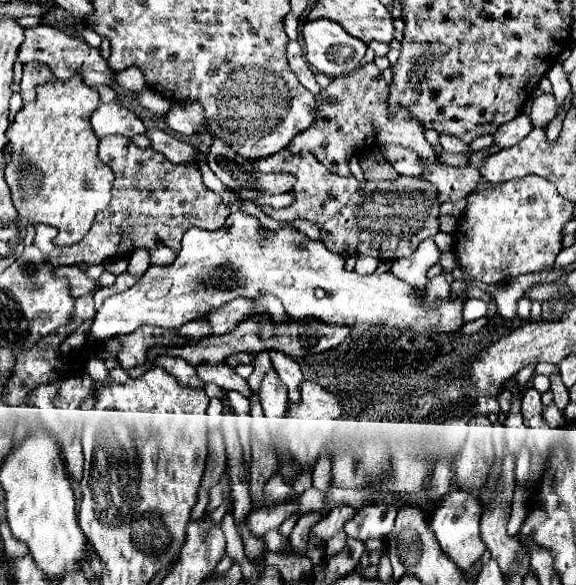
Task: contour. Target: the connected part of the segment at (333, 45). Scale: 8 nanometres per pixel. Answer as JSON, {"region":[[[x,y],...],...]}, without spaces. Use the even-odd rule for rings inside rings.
{"region":[[[313,20],[303,26],[303,40],[309,64],[329,78],[347,76],[359,68],[359,62],[367,50],[361,40],[353,40],[339,24],[331,20]],[[341,48],[349,48],[349,56],[339,56]]]}

